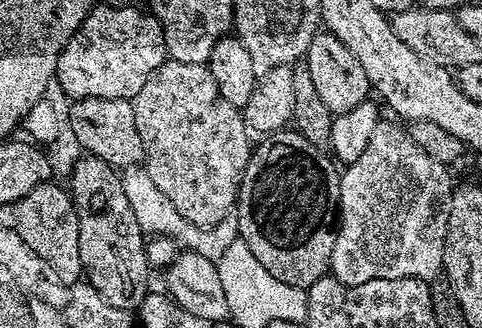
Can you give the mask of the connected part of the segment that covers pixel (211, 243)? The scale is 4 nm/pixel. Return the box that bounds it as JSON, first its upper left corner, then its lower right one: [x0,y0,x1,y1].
[121,165,238,261]

